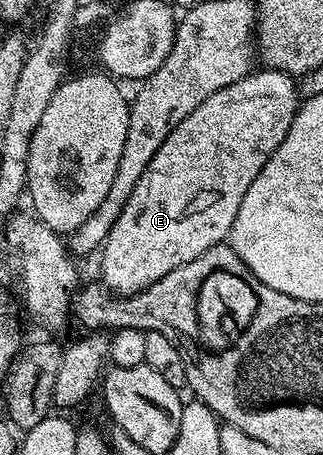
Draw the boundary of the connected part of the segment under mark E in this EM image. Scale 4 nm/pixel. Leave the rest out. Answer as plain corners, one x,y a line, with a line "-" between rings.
265,67
259,68
259,70
259,73
258,70
252,71
246,77
236,79
236,83
228,83
228,87
216,91
216,95
208,95
208,99
204,99
204,103
200,103
200,107
196,107
196,111
186,113
183,116
183,121
174,125
172,135
161,138
162,146
159,149
157,146
153,150
152,163
148,163
144,175
140,175
140,183
136,183
132,195
128,195
128,203
124,207
124,211
120,211
120,219
116,219
112,231
106,237
100,250
100,258
102,257
102,278
100,281
111,293
118,297
142,293
149,285
156,283
156,279
168,275
168,271
176,271
176,267
184,267
184,263
192,263
192,259
204,255
204,251
208,251
214,245
223,244
229,238
232,223
236,223
236,211
240,211
240,203
244,203
244,195
248,195
248,187
252,187
252,179
256,179
256,175
260,175
260,171
264,167
264,163
268,163
272,151
276,151
276,147
280,147
280,143
284,143
284,135
288,135
288,131
292,127
292,119
298,114
300,104
298,89
294,86
297,85
295,78
291,77
289,73
281,73

